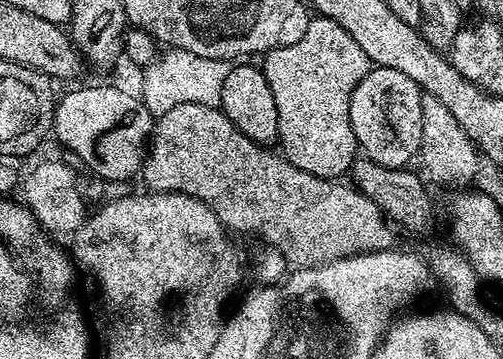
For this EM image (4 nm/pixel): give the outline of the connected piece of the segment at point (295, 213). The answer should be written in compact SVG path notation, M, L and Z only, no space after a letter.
M201 102L182 103L178 104L177 107L169 107L169 111L158 114L157 120L154 122L151 130L149 148L143 159L141 178L143 177L144 183L147 184L144 186L146 186L150 192L181 192L185 195L192 196L193 199L200 200L201 203L207 204L209 208L216 213L217 219L219 219L222 225L226 226L232 234L252 233L253 236L260 237L260 239L264 241L262 243L264 246L277 250L277 252L283 256L283 260L291 267L324 265L330 261L345 259L358 253L372 253L373 251L390 249L396 244L396 230L393 228L392 222L384 217L382 211L377 207L377 203L373 203L373 199L369 199L365 194L359 192L358 189L352 187L350 184L347 184L348 186L342 185L344 183L342 180L309 175L309 171L301 171L301 167L293 167L293 163L289 163L286 157L280 155L278 152L275 152L276 154L270 153L271 151L270 148L261 146L253 139L246 137L246 135L224 115L222 109L205 106Z

